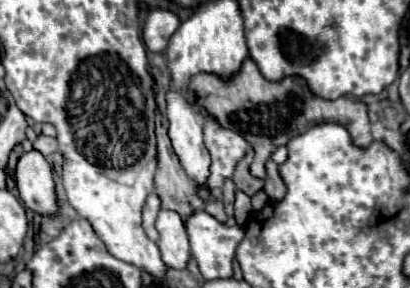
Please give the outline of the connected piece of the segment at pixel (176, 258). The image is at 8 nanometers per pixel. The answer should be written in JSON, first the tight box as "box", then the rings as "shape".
{"box":[155,210,189,270],"shape":[[[161,210],[155,222],[159,230],[159,250],[161,250],[161,260],[175,270],[181,270],[187,266],[189,260],[189,240],[185,226],[181,222],[181,216],[173,210]]]}

